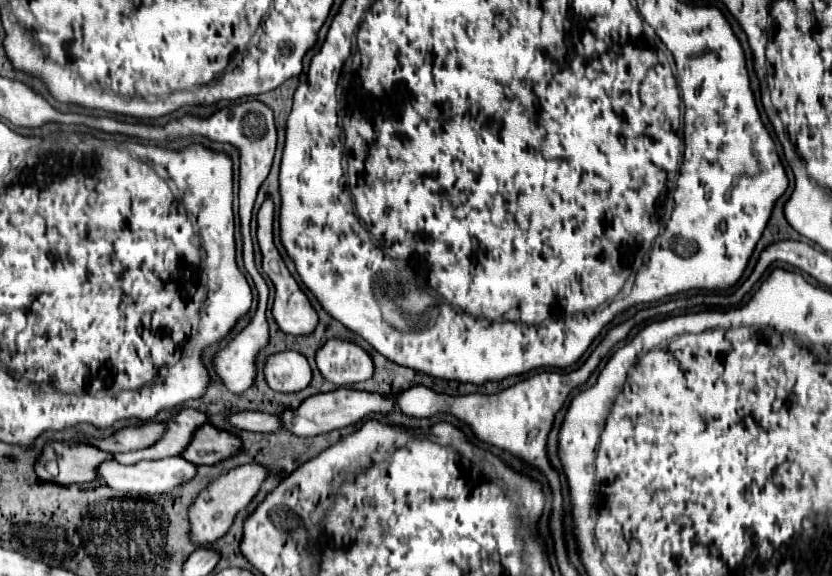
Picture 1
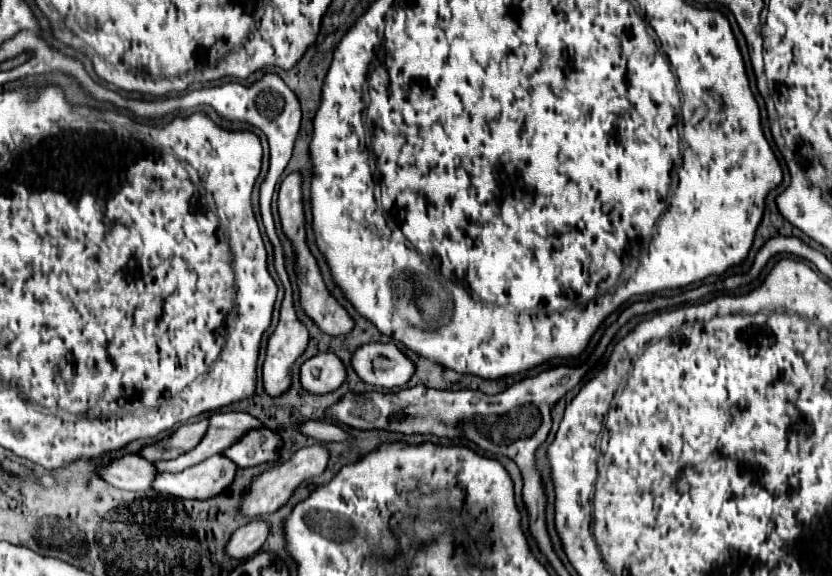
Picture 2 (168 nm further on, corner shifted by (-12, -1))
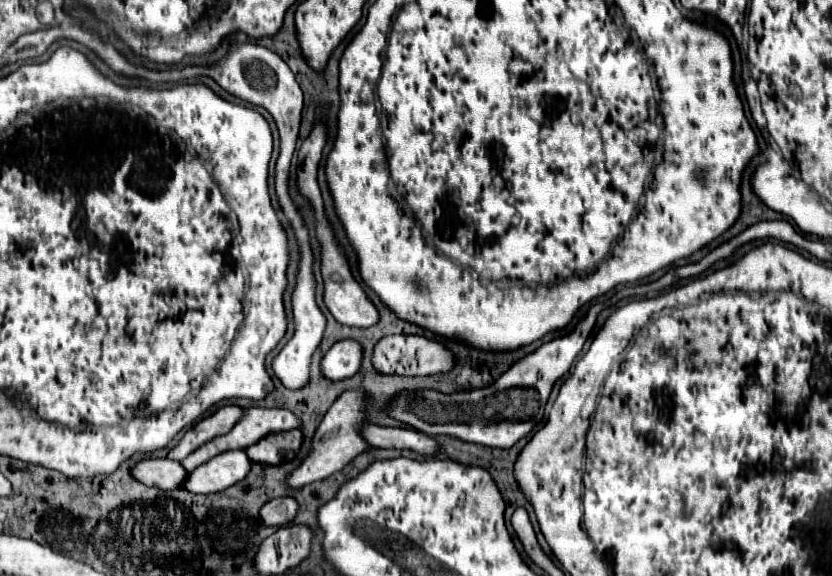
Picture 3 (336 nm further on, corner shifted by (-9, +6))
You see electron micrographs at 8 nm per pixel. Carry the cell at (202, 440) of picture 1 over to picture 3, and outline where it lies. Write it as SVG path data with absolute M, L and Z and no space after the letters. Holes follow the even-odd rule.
M280 431L280 435L264 435L260 443L252 443L252 447L246 447L246 455L252 461L268 463L268 465L280 465L284 461L290 461L302 443L302 431Z

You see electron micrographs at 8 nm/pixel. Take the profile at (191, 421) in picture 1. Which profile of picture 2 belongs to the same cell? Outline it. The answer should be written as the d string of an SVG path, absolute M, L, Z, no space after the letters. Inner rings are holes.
M217 412L211 416L209 430L197 448L171 462L155 462L155 464L159 472L171 472L171 474L183 472L185 468L203 462L203 458L223 454L223 450L239 442L253 428L263 428L263 424L261 420L257 420L247 412L221 412L221 414Z

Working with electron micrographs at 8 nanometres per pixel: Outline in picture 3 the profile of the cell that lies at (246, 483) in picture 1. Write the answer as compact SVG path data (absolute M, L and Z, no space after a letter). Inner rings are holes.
M344 391L336 399L336 403L330 407L330 411L324 415L320 427L316 429L308 455L302 459L300 467L284 479L286 489L302 489L304 485L308 485L312 481L326 479L328 475L340 471L346 463L350 463L358 453L368 449L368 443L358 433L358 425L364 423L364 413L360 413L362 407L364 407L364 397L360 391Z

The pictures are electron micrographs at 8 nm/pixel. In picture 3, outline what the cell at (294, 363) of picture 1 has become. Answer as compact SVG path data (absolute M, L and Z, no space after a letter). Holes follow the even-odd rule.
M344 339L334 343L326 351L326 355L320 361L320 371L330 381L342 381L358 371L360 359L362 359L360 345L352 339Z

